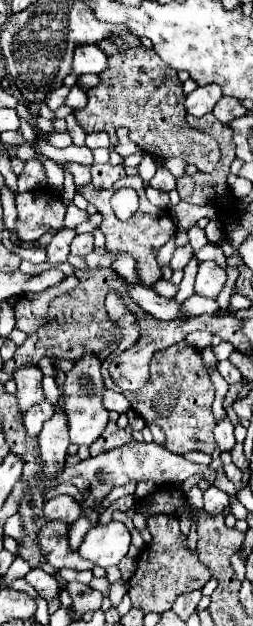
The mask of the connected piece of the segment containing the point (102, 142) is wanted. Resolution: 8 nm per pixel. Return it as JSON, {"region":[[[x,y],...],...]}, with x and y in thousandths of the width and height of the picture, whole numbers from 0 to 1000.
{"region":[[[360,211],[336,224],[344,236],[375,240],[375,236],[431,236],[431,217],[407,214],[407,211]]]}

